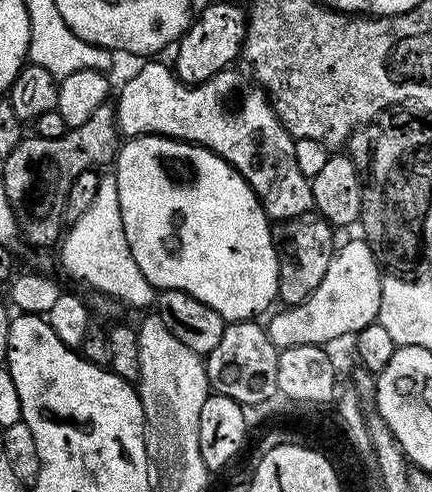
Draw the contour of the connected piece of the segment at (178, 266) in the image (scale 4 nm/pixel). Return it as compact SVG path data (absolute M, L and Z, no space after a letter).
M140 134L137 138L128 138L119 147L113 163L113 173L117 180L117 196L121 200L121 224L125 224L125 240L129 240L129 252L137 260L137 268L145 272L145 280L159 290L180 290L197 296L201 304L209 304L227 322L241 322L254 319L279 293L279 261L275 255L275 242L271 238L272 223L257 200L253 188L243 179L224 158L203 146L194 146L192 142L180 142L177 138L162 138L159 134Z

